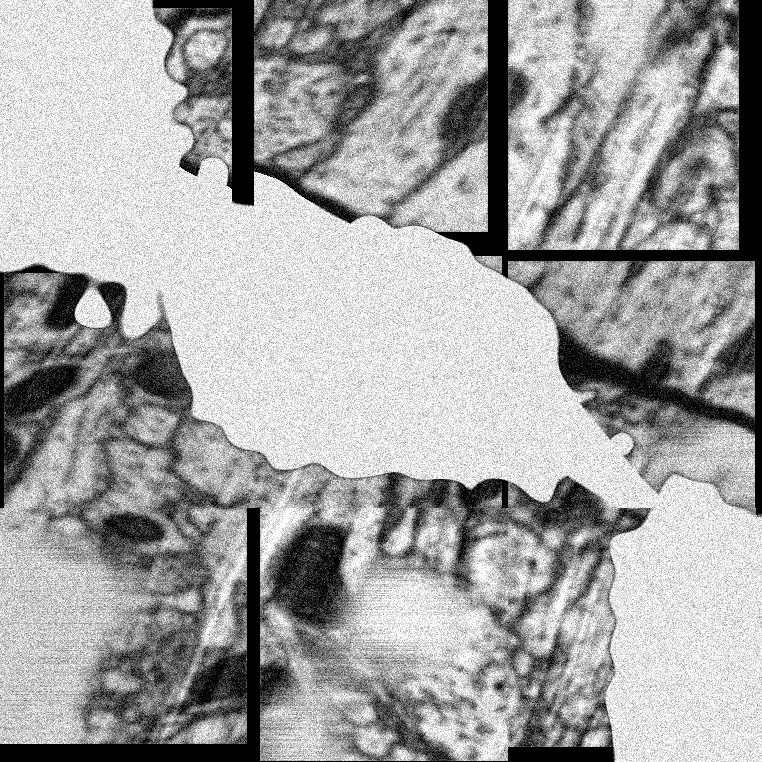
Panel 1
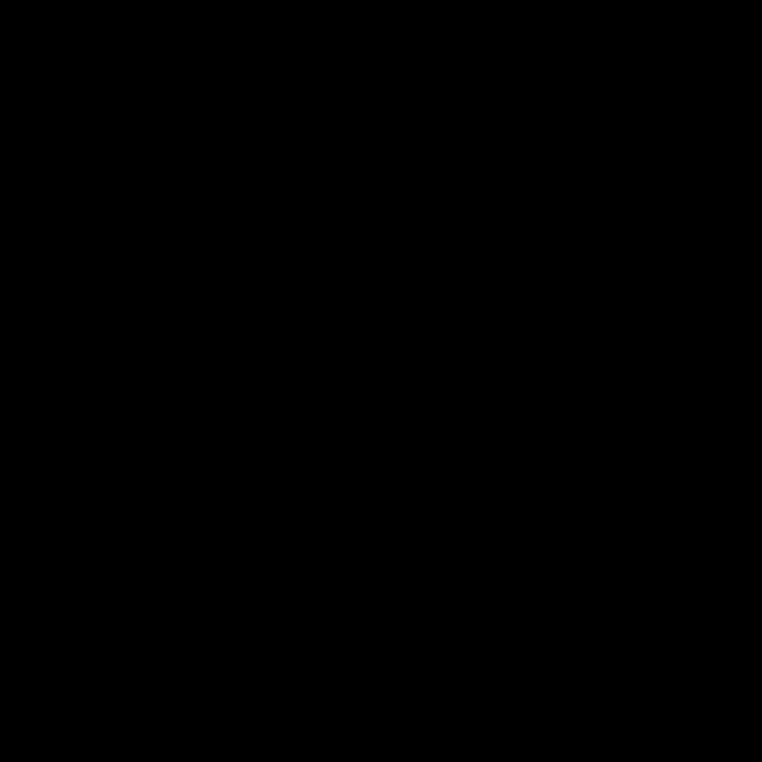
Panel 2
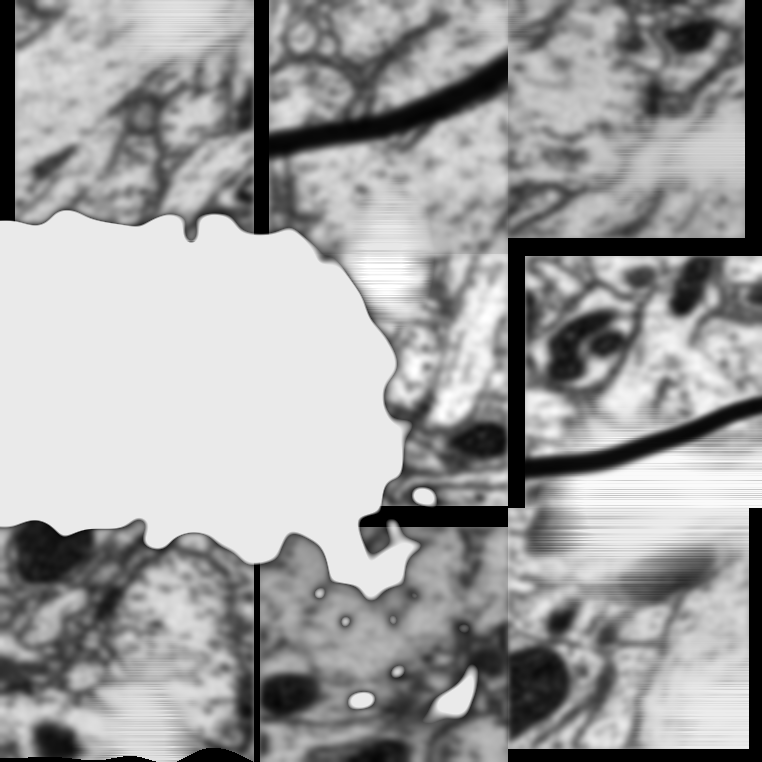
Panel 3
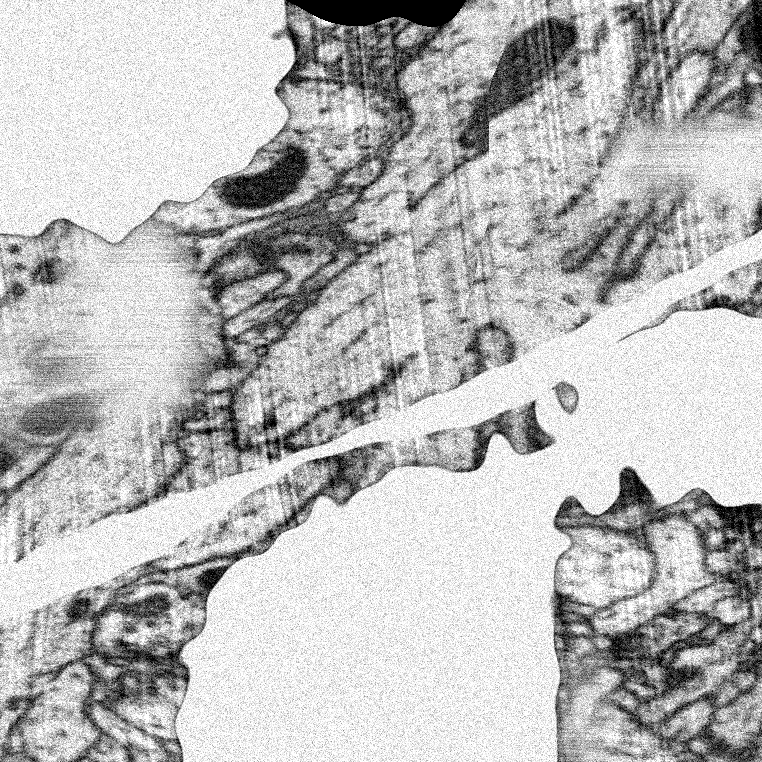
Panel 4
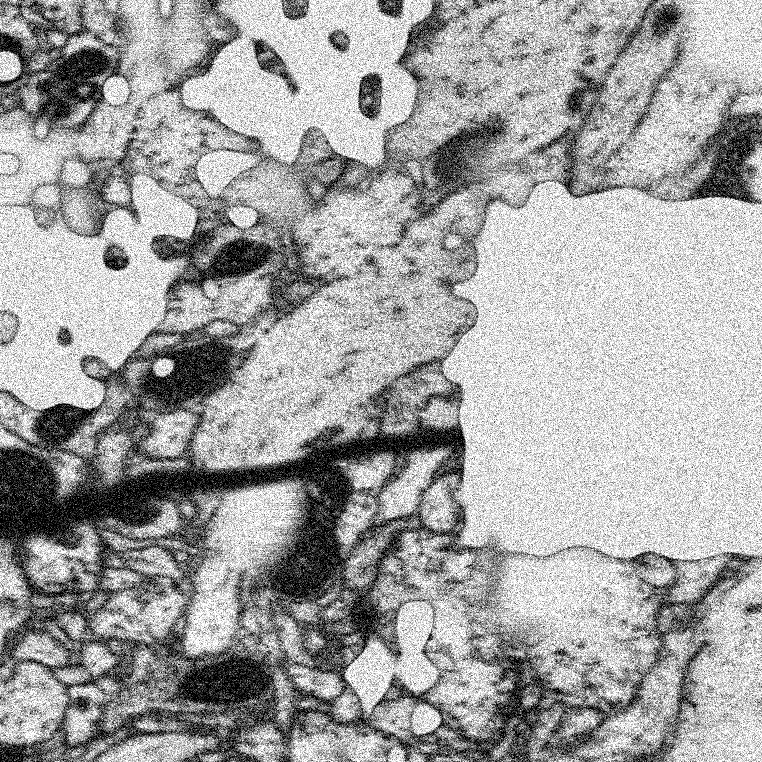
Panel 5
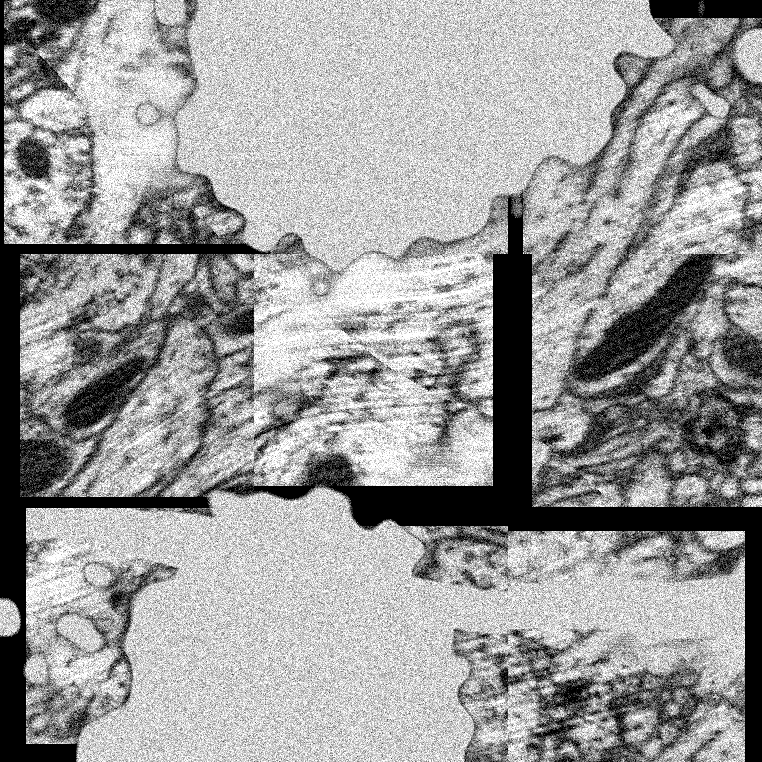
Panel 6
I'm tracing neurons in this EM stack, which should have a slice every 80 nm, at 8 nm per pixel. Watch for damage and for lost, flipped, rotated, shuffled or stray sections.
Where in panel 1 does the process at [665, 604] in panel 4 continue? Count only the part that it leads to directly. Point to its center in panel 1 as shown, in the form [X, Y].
[536, 632]

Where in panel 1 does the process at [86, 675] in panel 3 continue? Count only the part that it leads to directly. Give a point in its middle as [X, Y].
[375, 741]

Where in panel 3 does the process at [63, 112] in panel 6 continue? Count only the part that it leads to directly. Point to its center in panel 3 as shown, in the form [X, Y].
[539, 412]

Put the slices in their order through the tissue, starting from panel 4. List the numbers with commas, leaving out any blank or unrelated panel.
4, 6, 1, 5, 3

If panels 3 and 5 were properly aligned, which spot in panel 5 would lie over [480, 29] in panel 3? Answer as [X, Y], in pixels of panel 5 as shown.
[470, 26]

